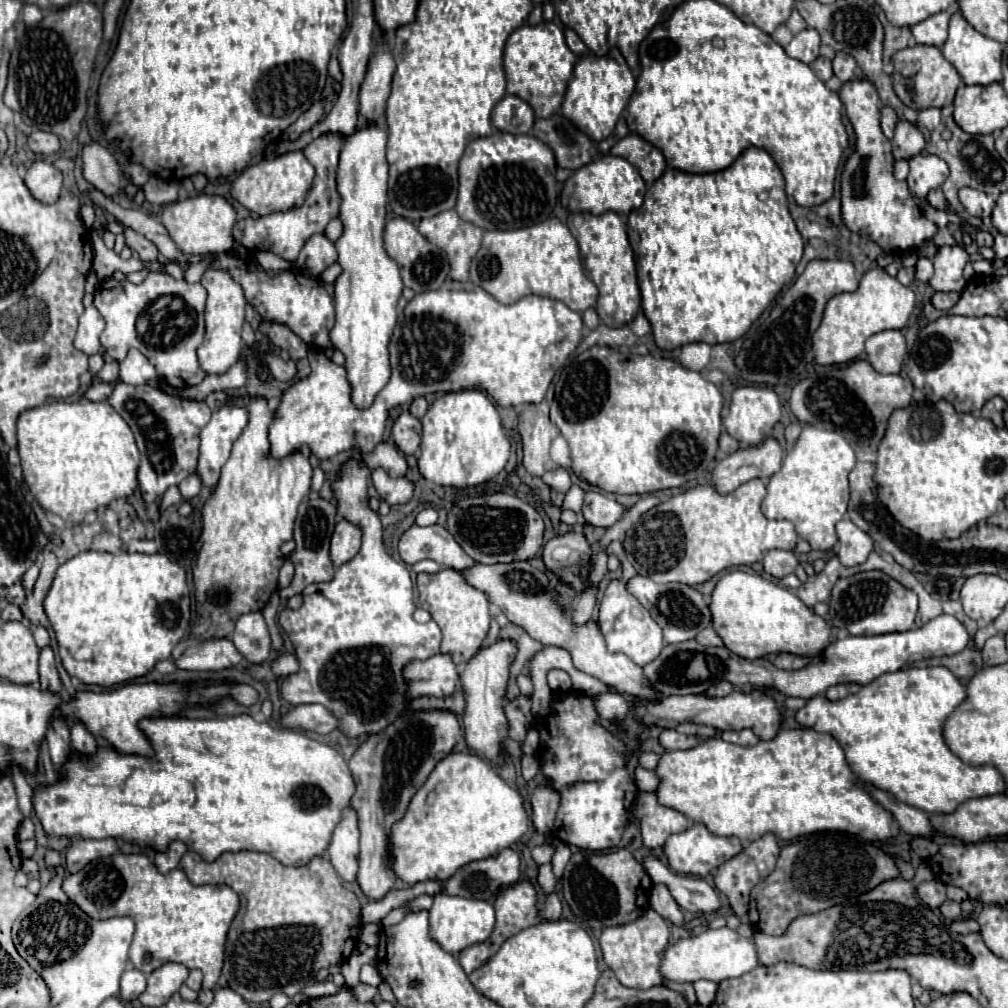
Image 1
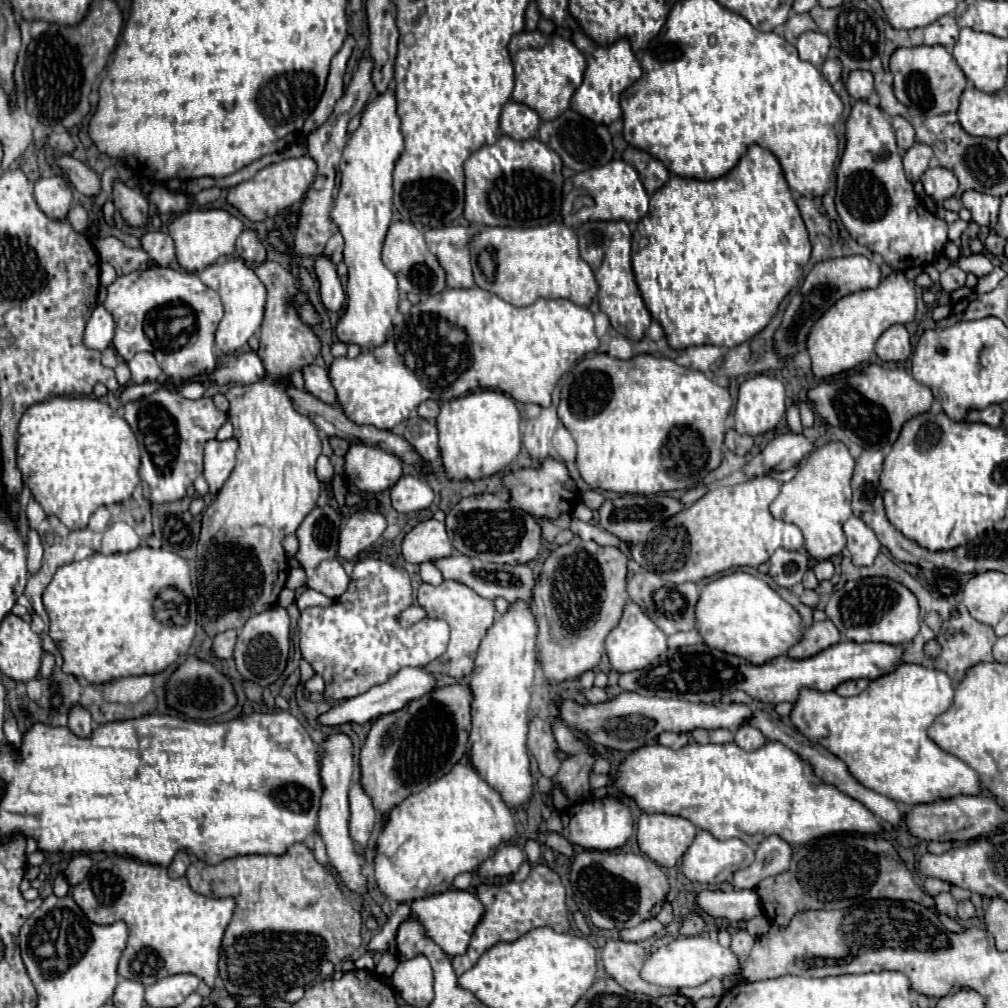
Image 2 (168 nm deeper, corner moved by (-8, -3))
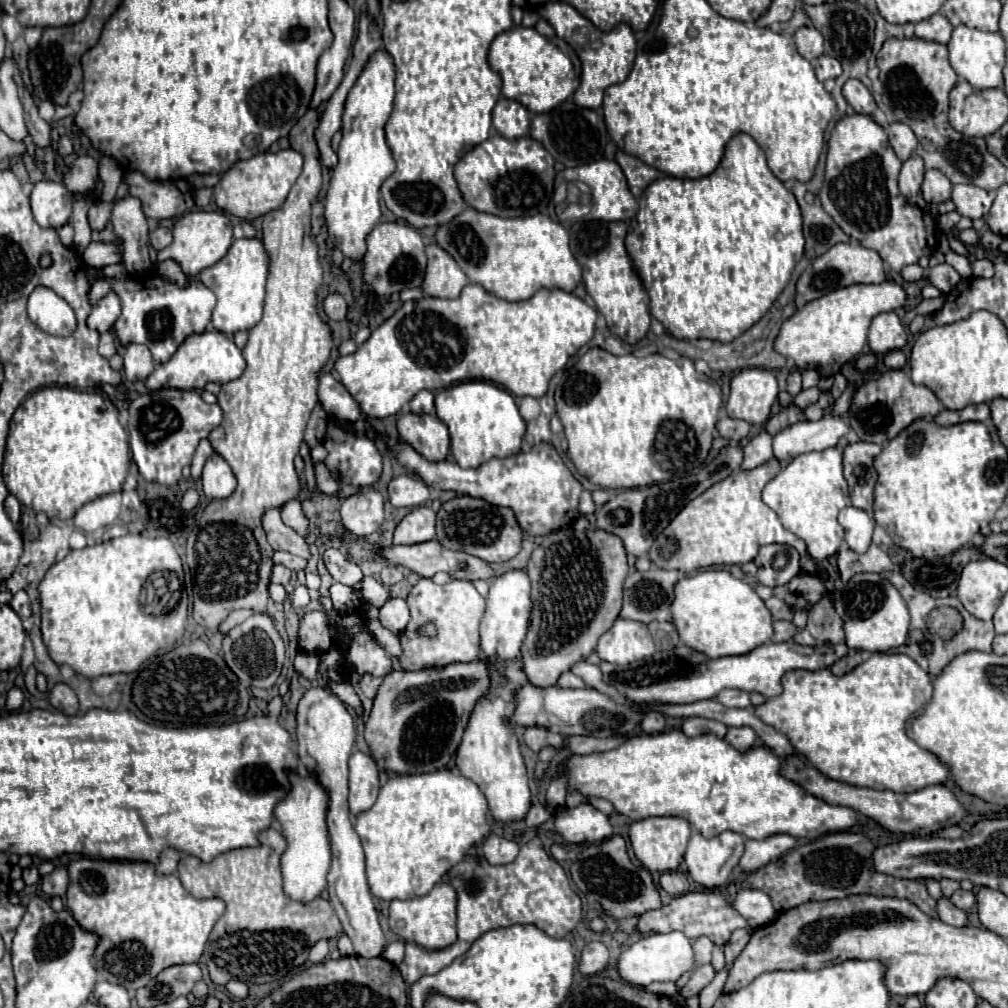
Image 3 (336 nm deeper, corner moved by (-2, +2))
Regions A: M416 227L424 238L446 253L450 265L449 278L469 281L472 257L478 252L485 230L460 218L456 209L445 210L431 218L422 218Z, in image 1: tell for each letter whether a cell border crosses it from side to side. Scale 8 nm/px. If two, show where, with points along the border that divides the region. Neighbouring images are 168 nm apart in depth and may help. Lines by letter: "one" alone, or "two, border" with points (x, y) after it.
A: one

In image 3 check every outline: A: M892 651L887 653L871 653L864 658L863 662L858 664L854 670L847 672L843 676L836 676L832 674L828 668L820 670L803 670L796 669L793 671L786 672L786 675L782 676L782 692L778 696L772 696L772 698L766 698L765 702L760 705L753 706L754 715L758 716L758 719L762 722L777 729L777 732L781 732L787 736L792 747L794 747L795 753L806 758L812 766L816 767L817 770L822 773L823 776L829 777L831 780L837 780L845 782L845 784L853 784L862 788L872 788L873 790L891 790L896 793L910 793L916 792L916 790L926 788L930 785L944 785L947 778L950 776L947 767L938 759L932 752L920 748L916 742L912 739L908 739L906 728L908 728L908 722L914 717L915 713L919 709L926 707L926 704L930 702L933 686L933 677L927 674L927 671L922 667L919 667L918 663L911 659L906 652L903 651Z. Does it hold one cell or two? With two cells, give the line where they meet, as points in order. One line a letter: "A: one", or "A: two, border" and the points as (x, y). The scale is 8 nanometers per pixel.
A: one

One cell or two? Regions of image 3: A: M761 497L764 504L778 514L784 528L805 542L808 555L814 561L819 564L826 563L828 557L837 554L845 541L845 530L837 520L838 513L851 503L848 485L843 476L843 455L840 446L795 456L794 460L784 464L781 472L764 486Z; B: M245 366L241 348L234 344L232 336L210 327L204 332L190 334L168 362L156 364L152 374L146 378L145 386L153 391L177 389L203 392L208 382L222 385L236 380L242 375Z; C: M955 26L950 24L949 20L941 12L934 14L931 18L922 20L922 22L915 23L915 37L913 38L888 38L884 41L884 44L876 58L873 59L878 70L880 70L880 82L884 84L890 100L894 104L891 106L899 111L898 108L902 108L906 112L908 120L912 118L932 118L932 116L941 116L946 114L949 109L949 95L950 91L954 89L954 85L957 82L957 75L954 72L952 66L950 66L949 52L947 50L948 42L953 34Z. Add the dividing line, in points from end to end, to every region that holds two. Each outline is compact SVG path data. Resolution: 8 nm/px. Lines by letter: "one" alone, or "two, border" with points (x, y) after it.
A: one
B: one
C: two, border (915, 37), (937, 41), (946, 45)

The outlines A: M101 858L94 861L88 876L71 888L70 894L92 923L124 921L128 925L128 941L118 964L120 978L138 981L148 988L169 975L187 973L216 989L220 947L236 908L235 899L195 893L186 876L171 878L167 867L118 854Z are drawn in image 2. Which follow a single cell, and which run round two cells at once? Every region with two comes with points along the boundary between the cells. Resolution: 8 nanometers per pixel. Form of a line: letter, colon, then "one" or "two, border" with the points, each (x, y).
A: one

